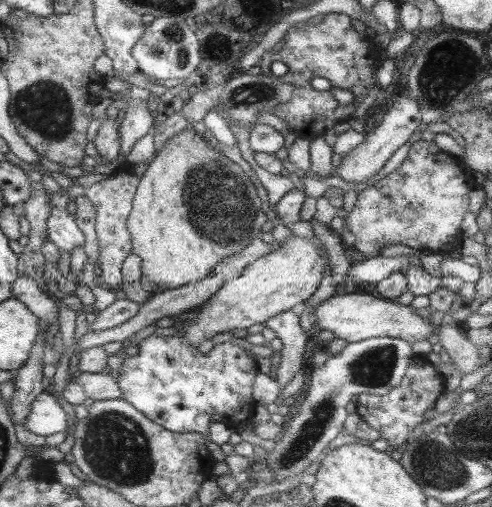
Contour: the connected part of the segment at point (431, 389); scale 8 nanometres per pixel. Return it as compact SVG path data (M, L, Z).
M414 355L401 382L395 388L381 396L367 393L356 395L353 398L356 413L364 424L377 430L380 434L379 437L385 438L388 445L392 446L392 450L395 450L407 442L409 434L416 425L423 423L423 412L427 410L429 404L433 404L437 400L437 396L443 390L441 382L443 382L443 378L435 372L435 368L429 364L426 357Z

